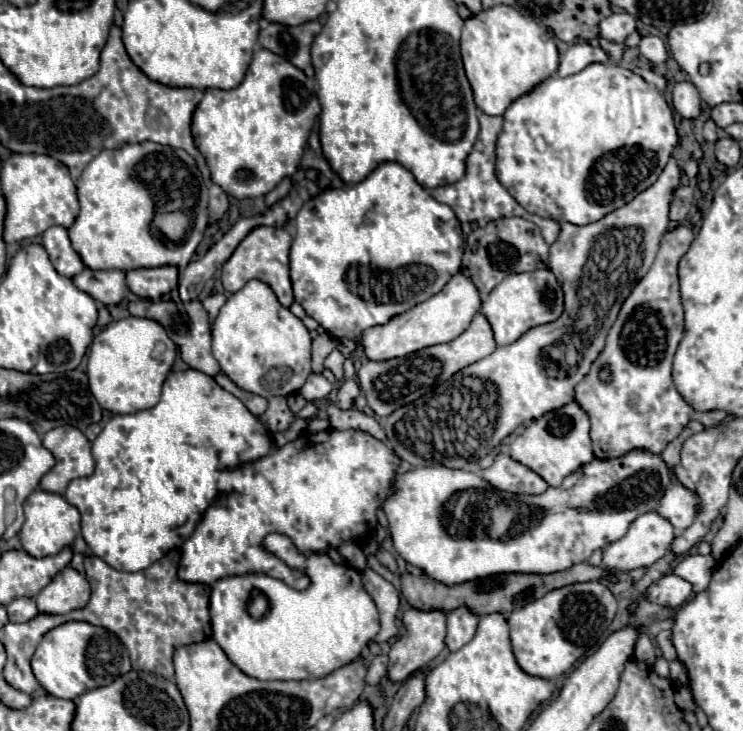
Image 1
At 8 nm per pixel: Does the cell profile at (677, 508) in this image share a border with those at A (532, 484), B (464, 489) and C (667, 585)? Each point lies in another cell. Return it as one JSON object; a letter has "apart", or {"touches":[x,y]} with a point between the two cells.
{"A":"apart","B":{"touches":[663,495]},"C":"apart"}

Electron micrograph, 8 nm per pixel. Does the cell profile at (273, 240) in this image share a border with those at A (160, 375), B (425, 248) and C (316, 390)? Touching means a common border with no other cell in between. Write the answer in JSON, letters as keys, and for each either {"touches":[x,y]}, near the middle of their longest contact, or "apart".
{"A":"apart","B":{"touches":[289,268]},"C":"apart"}

